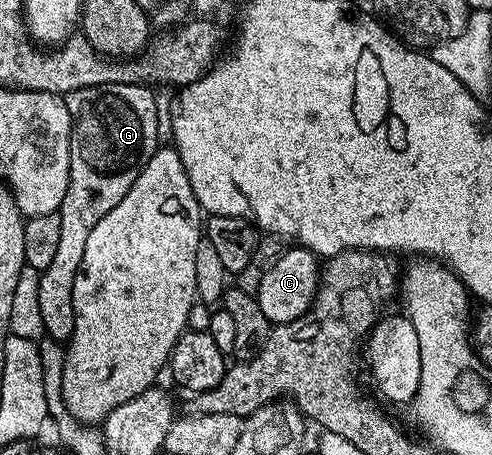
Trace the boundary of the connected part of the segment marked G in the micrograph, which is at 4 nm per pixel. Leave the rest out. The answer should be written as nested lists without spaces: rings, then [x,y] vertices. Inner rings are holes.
[[[104,82],[98,86],[79,88],[75,92],[64,95],[67,112],[73,121],[71,132],[71,168],[69,169],[69,183],[67,196],[63,196],[59,220],[60,239],[59,249],[51,259],[51,265],[40,271],[39,280],[39,313],[43,316],[43,328],[46,335],[57,342],[64,343],[71,336],[75,316],[73,315],[73,285],[75,276],[79,272],[79,264],[83,260],[83,248],[87,248],[87,236],[91,230],[127,192],[131,192],[131,184],[147,168],[147,160],[159,149],[157,133],[163,130],[163,118],[157,115],[157,98],[154,91],[147,86],[137,86],[133,82]]]

